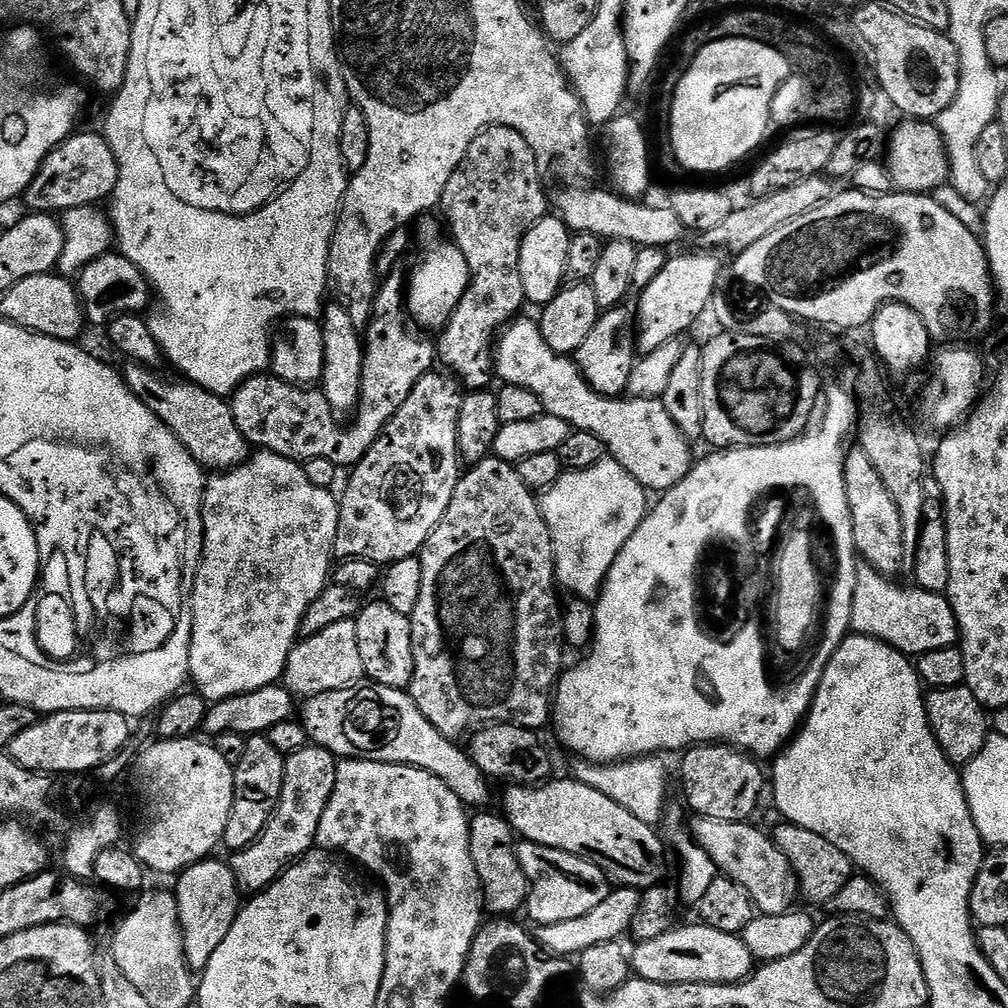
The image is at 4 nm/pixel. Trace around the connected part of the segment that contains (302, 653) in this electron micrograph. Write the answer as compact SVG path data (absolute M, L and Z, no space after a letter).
M355 620L334 622L322 634L305 636L293 648L284 667L282 683L293 696L307 698L334 690L351 688L365 679L362 657L358 655L358 634Z

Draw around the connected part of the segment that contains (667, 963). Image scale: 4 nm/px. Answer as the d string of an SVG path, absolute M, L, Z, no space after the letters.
M699 922L685 928L673 927L658 938L641 940L630 952L633 973L650 982L710 982L711 984L739 984L754 971L750 950L737 934L726 934Z

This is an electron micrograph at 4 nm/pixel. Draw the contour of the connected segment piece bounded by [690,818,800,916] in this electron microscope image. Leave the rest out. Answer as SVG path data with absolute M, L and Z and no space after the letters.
M703 818L693 821L693 824L690 824L693 840L702 846L702 850L706 850L706 854L710 854L710 858L723 875L731 878L746 892L757 913L765 916L786 914L797 907L800 883L796 872L790 866L786 854L778 850L767 831L759 832L752 822L731 824Z

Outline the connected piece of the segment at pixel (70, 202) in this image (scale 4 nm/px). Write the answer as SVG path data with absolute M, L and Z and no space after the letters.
M99 131L75 134L63 140L40 164L38 174L24 191L23 203L29 204L33 213L47 212L63 214L71 208L86 208L99 205L99 200L107 201L111 197L118 180L118 162L114 150L110 150L107 140Z

